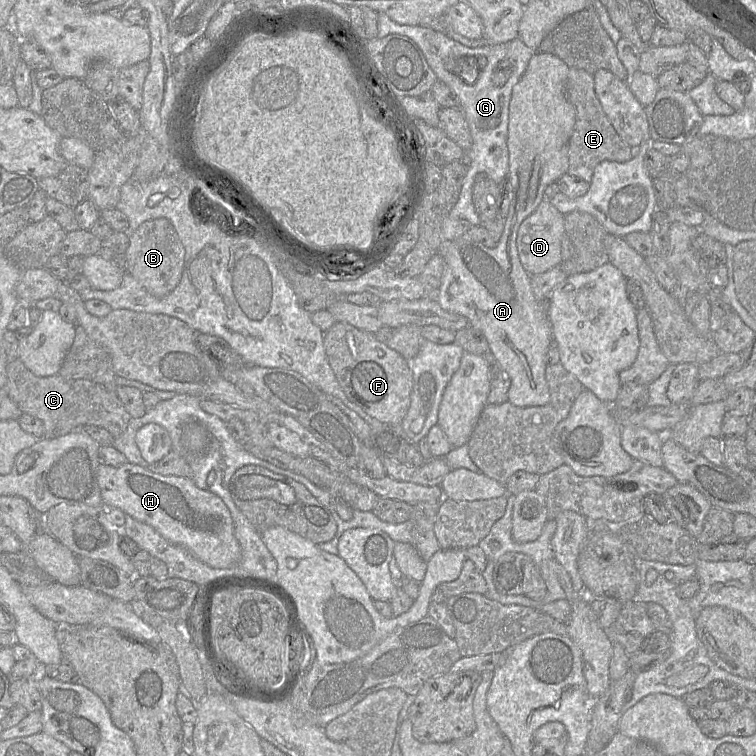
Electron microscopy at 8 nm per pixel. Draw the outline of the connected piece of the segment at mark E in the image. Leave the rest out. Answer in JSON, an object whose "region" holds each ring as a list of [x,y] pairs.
{"region":[[[569,68],[566,81],[566,98],[576,111],[575,126],[568,142],[569,167],[567,173],[590,183],[595,167],[600,162],[624,163],[633,158],[635,149],[621,139],[601,107],[595,94],[592,74],[581,69]]]}

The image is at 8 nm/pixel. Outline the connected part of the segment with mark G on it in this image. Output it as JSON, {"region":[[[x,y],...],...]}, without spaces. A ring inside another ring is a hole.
{"region":[[[378,12],[378,14],[377,38],[384,38],[389,34],[400,34],[412,39],[423,52],[438,80],[444,82],[458,97],[459,108],[464,113],[470,129],[472,146],[469,150],[465,150],[469,156],[465,165],[467,172],[459,199],[450,210],[448,217],[466,219],[473,226],[482,225],[473,203],[473,186],[476,175],[484,172],[498,184],[504,184],[508,179],[507,137],[511,93],[514,85],[518,83],[526,71],[531,57],[537,51],[527,47],[519,37],[508,43],[486,44],[478,48],[469,48],[429,27],[399,24],[384,12]],[[504,58],[511,60],[514,71],[504,86],[496,87],[492,83],[492,74],[498,63]]]}

